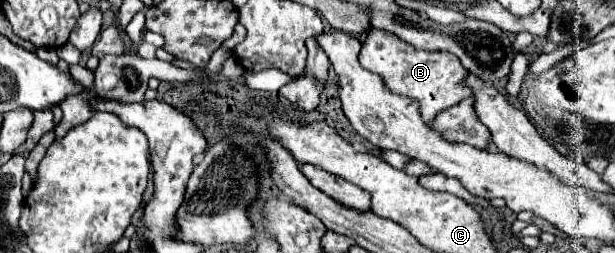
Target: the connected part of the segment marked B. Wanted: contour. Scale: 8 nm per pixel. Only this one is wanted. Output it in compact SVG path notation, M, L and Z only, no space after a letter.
M373 28L373 32L365 38L359 62L363 68L379 74L383 78L383 84L393 94L403 94L419 102L419 112L423 116L423 122L431 122L439 112L451 108L453 104L459 104L463 98L467 98L471 92L461 84L465 78L465 68L457 60L457 56L449 52L425 52L415 50L411 44L403 42L401 38L395 38L393 34L385 30Z

